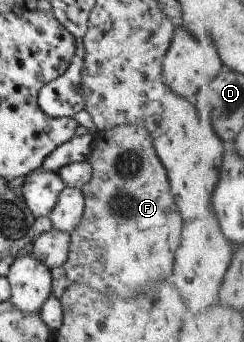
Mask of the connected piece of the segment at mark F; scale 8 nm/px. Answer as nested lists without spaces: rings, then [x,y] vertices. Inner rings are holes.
[[[134,125],[115,126],[110,130],[100,132],[100,134],[95,133],[92,135],[92,139],[94,143],[93,148],[86,156],[86,160],[91,166],[91,175],[88,182],[85,182],[82,188],[80,188],[83,194],[82,218],[74,227],[74,230],[69,232],[68,254],[66,260],[61,265],[63,266],[68,282],[84,282],[87,285],[90,284],[90,286],[96,287],[96,290],[102,290],[102,292],[104,292],[104,290],[108,289],[111,293],[124,298],[137,295],[138,293],[145,293],[148,288],[152,288],[150,284],[154,284],[158,278],[166,278],[166,276],[170,274],[172,256],[174,256],[174,250],[176,250],[178,240],[180,240],[181,214],[178,212],[176,204],[174,204],[174,198],[172,198],[172,194],[170,194],[164,168],[162,168],[162,164],[158,162],[158,158],[156,158],[156,154],[154,154],[155,150],[152,146],[150,135],[147,133],[147,129]]]

